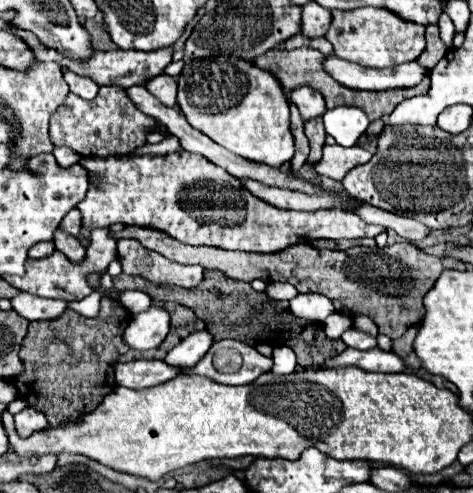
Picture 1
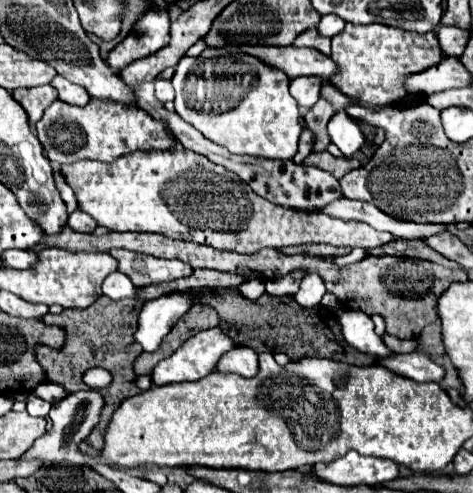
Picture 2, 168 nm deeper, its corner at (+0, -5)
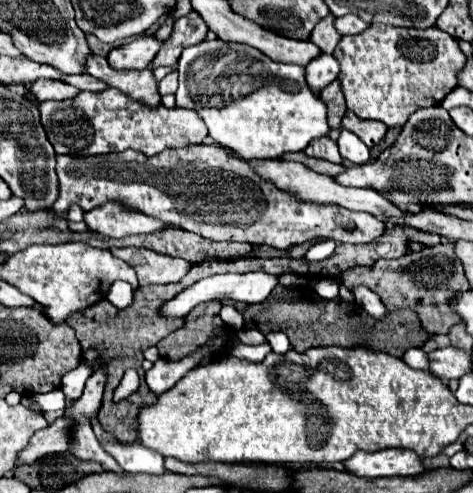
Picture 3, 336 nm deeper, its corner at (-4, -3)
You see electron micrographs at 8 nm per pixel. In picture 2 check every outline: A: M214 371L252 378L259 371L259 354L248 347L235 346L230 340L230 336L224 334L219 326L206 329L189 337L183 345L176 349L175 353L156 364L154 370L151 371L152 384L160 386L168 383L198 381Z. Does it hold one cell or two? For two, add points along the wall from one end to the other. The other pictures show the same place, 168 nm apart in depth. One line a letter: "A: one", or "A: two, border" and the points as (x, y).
A: two, border (235, 346), (219, 358), (214, 366), (214, 370)

